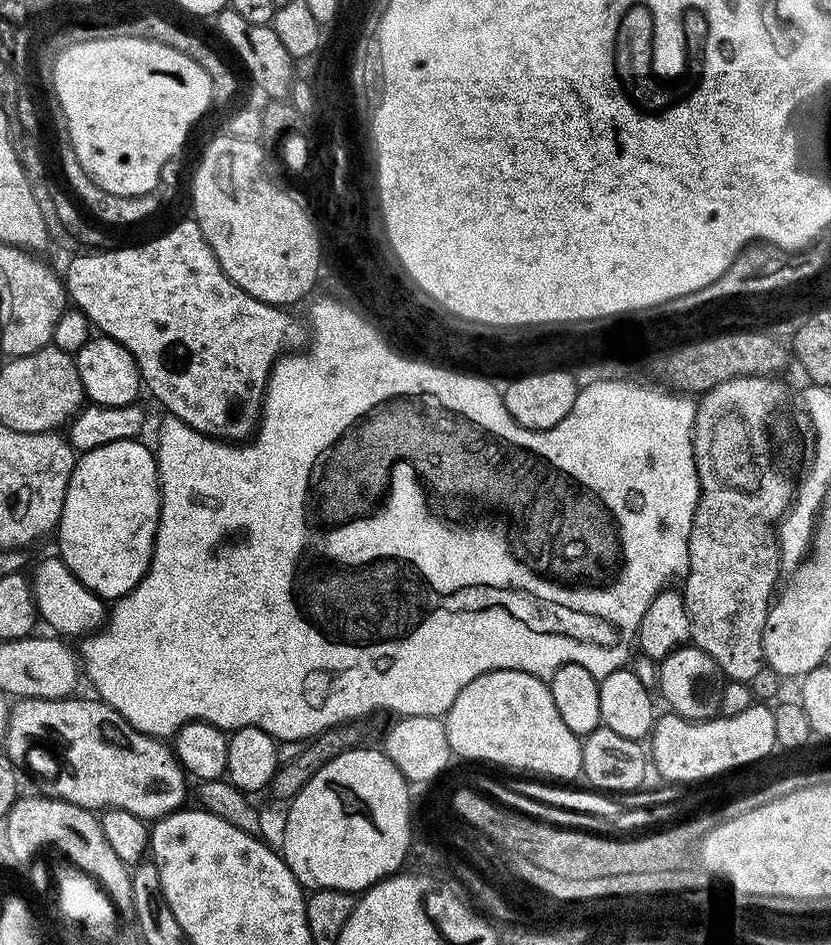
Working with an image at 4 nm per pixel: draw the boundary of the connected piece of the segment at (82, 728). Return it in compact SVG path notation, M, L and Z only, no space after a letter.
M99 698L92 700L17 699L8 714L8 732L2 737L6 752L13 761L25 760L28 768L46 783L52 784L53 797L69 800L89 810L117 808L129 812L145 822L155 822L185 807L190 788L184 785L186 773L180 766L176 753L163 739L147 736L131 728L122 717Z

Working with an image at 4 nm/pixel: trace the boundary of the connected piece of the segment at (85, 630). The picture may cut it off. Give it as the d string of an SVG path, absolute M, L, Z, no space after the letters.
M60 557L44 559L37 566L34 576L31 575L30 583L39 619L45 621L57 635L84 636L97 631L105 623L108 613L105 601L81 583Z

